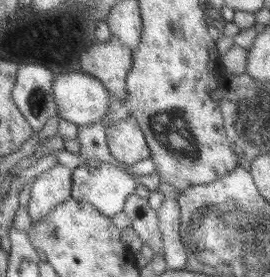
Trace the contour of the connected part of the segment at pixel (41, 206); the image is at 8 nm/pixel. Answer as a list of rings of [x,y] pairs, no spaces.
[[[57,163],[53,168],[39,173],[29,185],[30,200],[26,210],[31,220],[37,221],[55,207],[72,197],[72,170]]]

